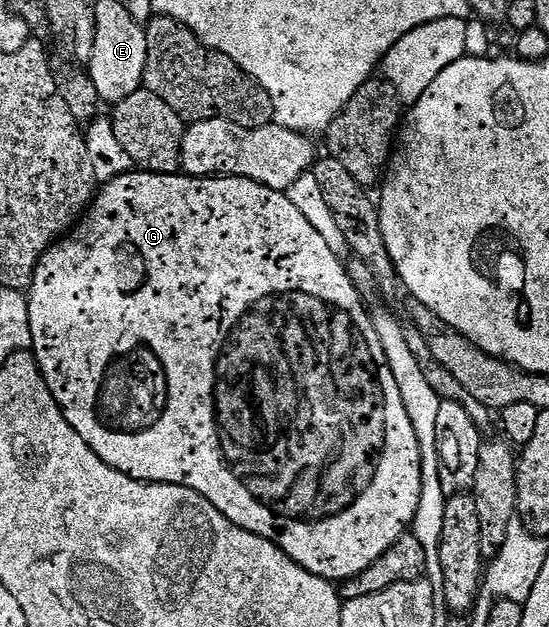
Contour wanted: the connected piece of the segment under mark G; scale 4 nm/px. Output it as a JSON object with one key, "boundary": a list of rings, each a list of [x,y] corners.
{"boundary":[[[134,169],[123,177],[115,177],[96,192],[89,210],[83,216],[83,221],[76,224],[72,233],[66,234],[64,238],[54,243],[39,261],[33,274],[33,283],[27,292],[31,313],[31,341],[33,342],[31,350],[47,381],[47,389],[51,389],[71,429],[75,429],[75,433],[79,433],[79,437],[83,437],[83,441],[87,441],[87,445],[91,445],[91,449],[95,449],[95,453],[103,461],[107,461],[111,469],[119,469],[119,473],[140,483],[166,483],[195,489],[195,493],[207,497],[207,501],[211,501],[211,505],[215,505],[215,509],[219,509],[219,513],[223,513],[227,521],[271,541],[303,569],[330,581],[344,581],[363,573],[363,569],[379,561],[379,557],[383,557],[387,549],[396,545],[399,537],[406,534],[413,526],[413,518],[419,509],[419,497],[423,489],[421,450],[419,437],[415,437],[415,425],[411,425],[411,417],[407,417],[407,405],[403,405],[399,385],[395,385],[395,373],[391,373],[391,365],[387,365],[387,357],[383,353],[379,333],[375,333],[373,315],[365,308],[357,293],[358,286],[350,278],[346,264],[344,262],[341,264],[341,259],[337,255],[340,254],[334,247],[327,245],[327,241],[323,241],[323,237],[312,227],[311,221],[307,221],[307,217],[303,217],[303,213],[299,213],[299,209],[291,205],[288,194],[275,193],[270,187],[260,186],[250,179],[194,177],[184,173],[157,175],[154,171]]]}

